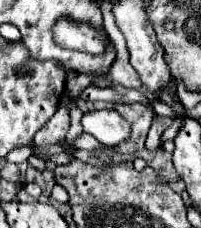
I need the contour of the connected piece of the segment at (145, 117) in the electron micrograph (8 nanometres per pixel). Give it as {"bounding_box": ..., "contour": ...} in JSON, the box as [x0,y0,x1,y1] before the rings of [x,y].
{"bounding_box":[114,104,154,154],"contour":[[[114,104],[114,108],[126,118],[130,120],[132,124],[132,136],[126,144],[122,144],[122,148],[114,148],[116,152],[122,152],[122,154],[132,154],[134,150],[140,150],[144,148],[144,140],[146,140],[146,134],[148,134],[148,128],[150,128],[150,122],[154,118],[154,112],[146,106],[146,104],[132,104],[132,106],[120,106],[120,104]]]}

